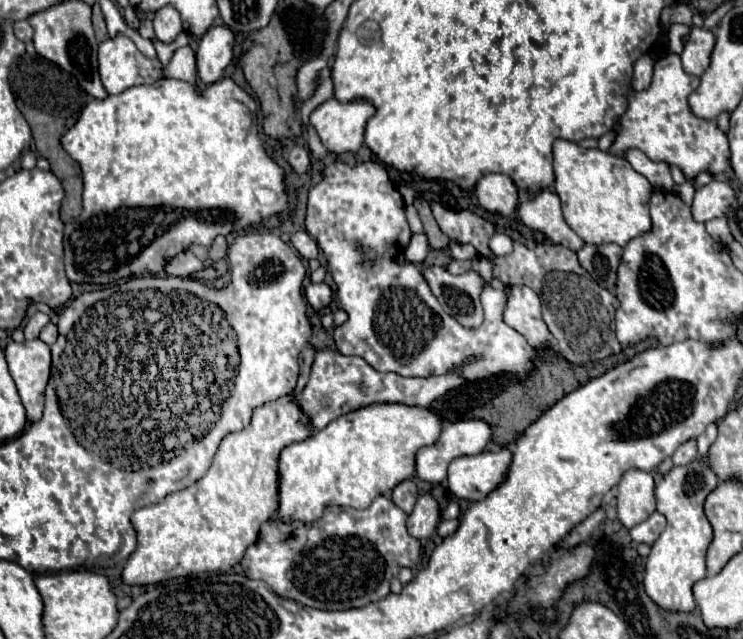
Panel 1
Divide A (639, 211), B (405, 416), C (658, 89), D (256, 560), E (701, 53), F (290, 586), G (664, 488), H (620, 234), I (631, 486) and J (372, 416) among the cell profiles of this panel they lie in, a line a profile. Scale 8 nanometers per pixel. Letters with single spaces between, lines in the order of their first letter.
A H
B J
C
D F
E
G
I

